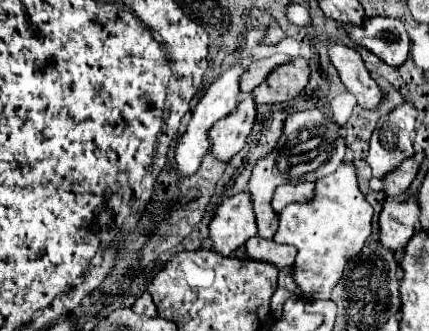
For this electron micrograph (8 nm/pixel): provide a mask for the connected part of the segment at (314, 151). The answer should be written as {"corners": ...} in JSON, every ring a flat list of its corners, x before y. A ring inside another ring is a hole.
{"corners":[[301,114,289,116,285,122,285,134,281,136,277,148,269,152,265,160,257,162,249,180,249,194,259,230,257,236,271,240,273,234,277,232,277,214,269,206,269,200,277,186,287,182,317,182,321,176,335,172,343,160,345,160,345,140,339,136,339,130,319,130,319,128,305,130]]}

